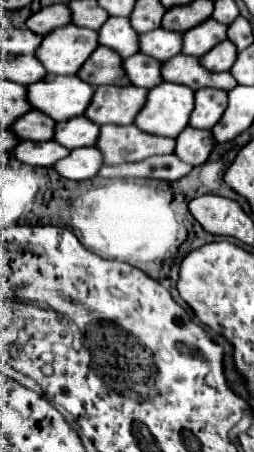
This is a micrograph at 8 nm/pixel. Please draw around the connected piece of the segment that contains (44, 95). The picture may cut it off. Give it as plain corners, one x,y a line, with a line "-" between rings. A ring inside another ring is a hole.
57,75
53,81
39,81
27,87
27,101
33,109
49,115
53,121
69,121
73,117
79,117
85,113
93,97
93,87
85,81
81,81
77,75

